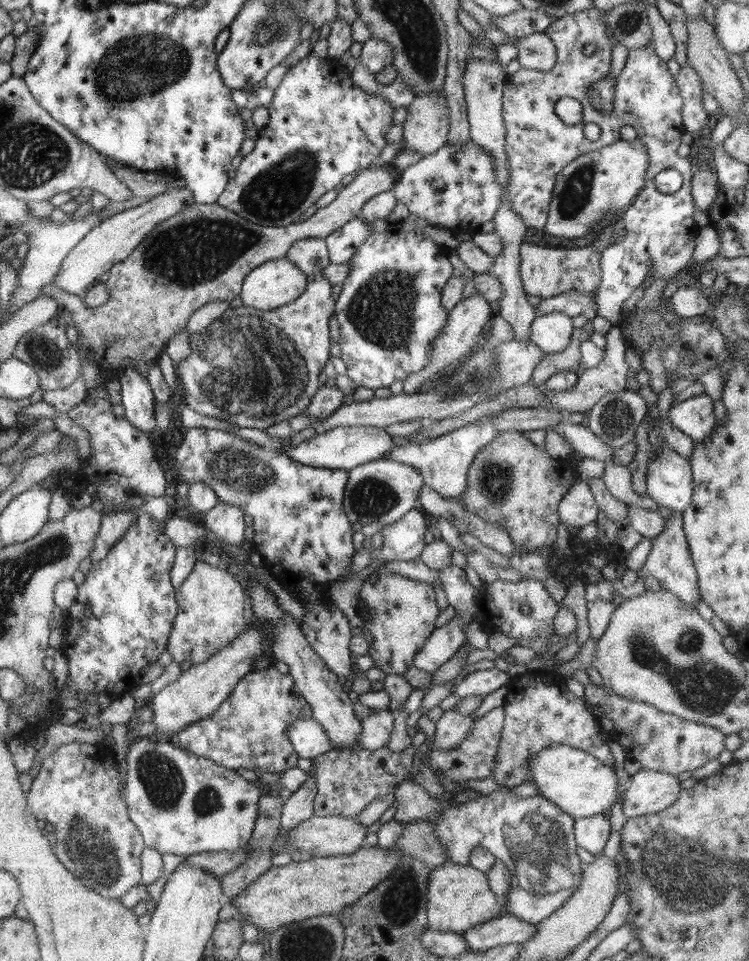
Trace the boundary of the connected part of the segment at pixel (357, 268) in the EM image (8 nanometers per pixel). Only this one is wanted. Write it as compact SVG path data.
M389 224L387 231L378 232L371 228L366 240L361 247L352 255L349 260L350 272L348 276L341 282L342 292L335 302L335 315L340 325L338 344L341 348L341 359L346 363L347 375L354 381L356 388L388 388L392 382L396 380L404 380L413 372L422 370L429 361L429 352L431 351L435 338L442 332L442 329L448 322L447 310L442 306L440 293L447 284L447 280L453 275L452 265L450 264L449 252L442 245L437 245L430 237L424 238L423 235L416 234L415 231L405 231L401 225Z

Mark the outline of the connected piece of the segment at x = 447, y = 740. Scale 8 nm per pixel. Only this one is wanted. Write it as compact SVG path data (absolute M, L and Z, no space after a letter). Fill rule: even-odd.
M455 710L444 711L435 722L435 743L439 749L449 751L458 748L458 745L468 736L476 718L463 716Z

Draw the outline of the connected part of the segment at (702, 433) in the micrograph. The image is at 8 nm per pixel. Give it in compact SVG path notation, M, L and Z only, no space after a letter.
M706 394L688 398L670 407L668 420L692 440L702 442L717 423L713 403Z

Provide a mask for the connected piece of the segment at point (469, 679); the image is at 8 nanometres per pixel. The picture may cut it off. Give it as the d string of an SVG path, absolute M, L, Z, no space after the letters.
M500 669L476 670L464 678L460 678L453 688L453 693L462 698L466 696L486 696L498 690L501 686L508 685L511 676Z

